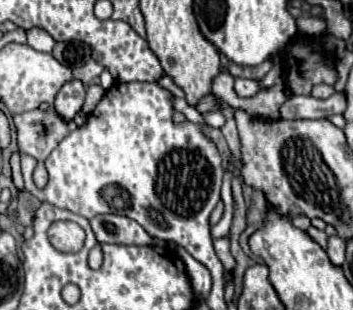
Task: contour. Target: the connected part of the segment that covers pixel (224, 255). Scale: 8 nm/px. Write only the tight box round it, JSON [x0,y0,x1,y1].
[214,236,234,272]

